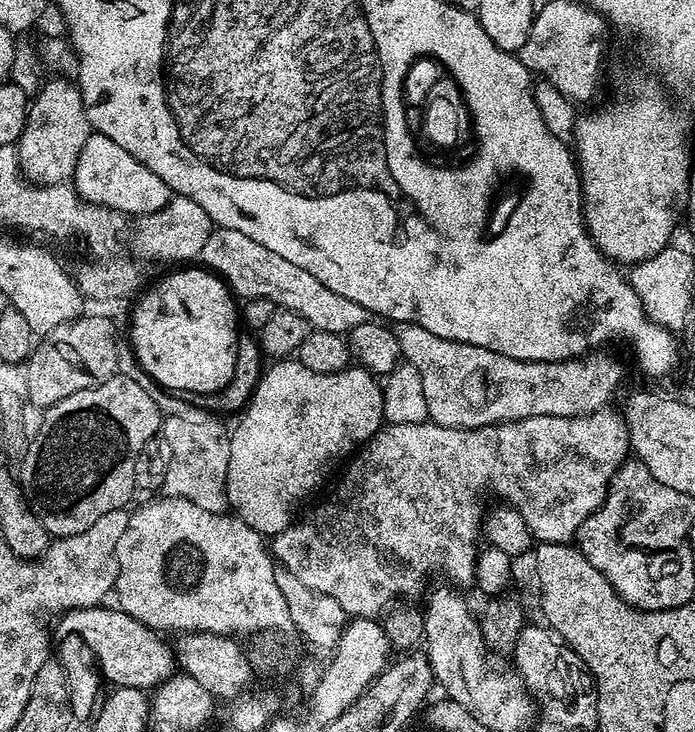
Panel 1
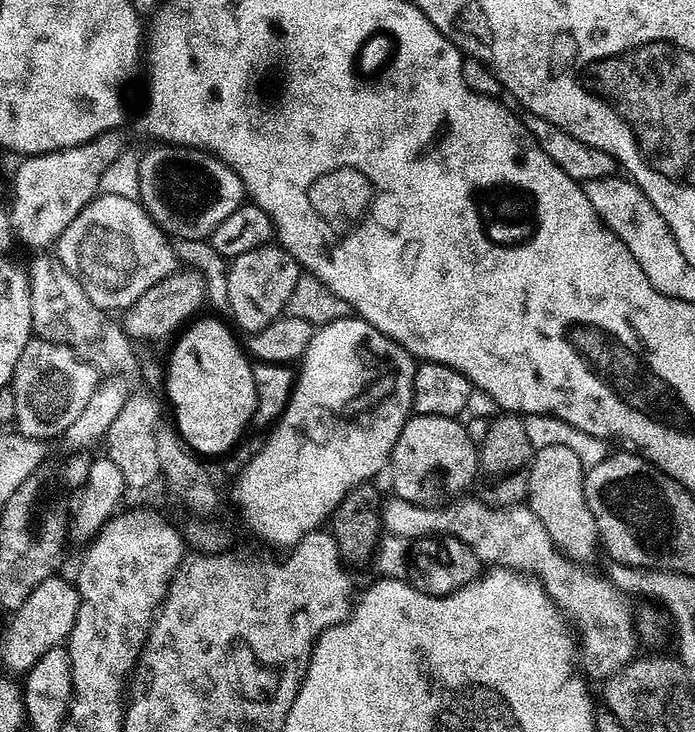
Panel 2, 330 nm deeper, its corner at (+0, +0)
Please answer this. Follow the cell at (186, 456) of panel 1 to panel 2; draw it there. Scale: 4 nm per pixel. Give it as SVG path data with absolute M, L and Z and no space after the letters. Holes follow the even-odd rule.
M128 512L109 520L83 552L80 569L74 575L74 583L80 589L80 605L66 641L68 664L76 664L76 686L72 692L80 692L84 712L92 712L92 704L104 704L104 712L112 712L112 700L117 698L116 684L126 684L126 677L136 667L142 641L148 635L173 576L186 559L186 551L179 530L162 517L152 512Z

